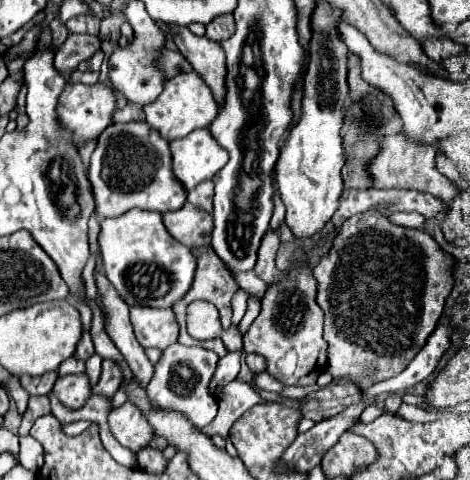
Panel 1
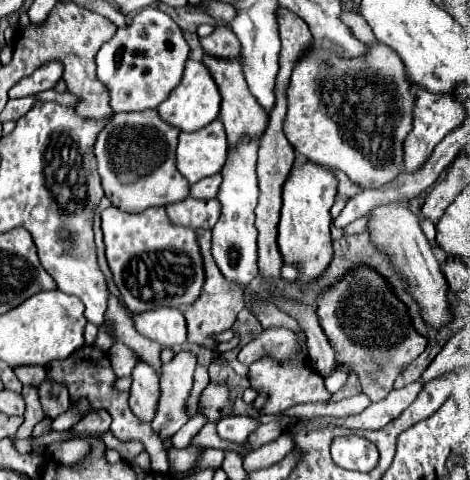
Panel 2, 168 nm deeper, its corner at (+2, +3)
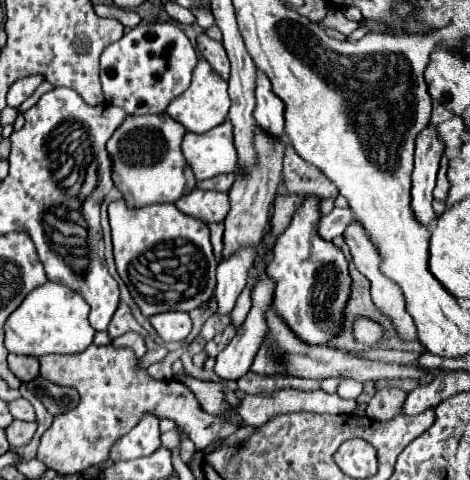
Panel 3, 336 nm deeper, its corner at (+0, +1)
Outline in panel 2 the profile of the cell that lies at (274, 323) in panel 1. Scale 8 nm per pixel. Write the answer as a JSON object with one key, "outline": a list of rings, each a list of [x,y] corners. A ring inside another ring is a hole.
{"outline":[[[296,333],[298,337],[298,353],[296,353],[296,359],[298,363],[294,361],[276,361],[274,357],[266,355],[262,359],[258,359],[256,363],[250,365],[250,385],[252,389],[256,389],[258,393],[268,393],[268,403],[264,405],[262,413],[282,413],[298,403],[316,403],[316,401],[328,401],[330,399],[330,393],[324,391],[324,379],[322,375],[316,373],[316,369],[310,365],[308,361],[308,345],[306,345],[306,335],[304,333]]]}

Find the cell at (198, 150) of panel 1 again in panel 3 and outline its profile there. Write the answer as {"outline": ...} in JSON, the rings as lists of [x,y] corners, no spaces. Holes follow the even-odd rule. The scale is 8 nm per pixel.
{"outline":[[[224,121],[202,135],[186,133],[182,153],[192,167],[196,181],[204,181],[220,173],[232,173],[238,167],[230,121]]]}

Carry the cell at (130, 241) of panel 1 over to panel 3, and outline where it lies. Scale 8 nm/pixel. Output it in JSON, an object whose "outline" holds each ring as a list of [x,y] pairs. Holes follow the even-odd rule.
{"outline":[[[124,199],[108,205],[110,227],[112,227],[112,245],[118,275],[126,283],[134,303],[140,307],[142,315],[152,317],[164,311],[192,311],[206,303],[214,295],[216,287],[216,257],[210,245],[208,225],[200,219],[194,219],[176,209],[174,203],[146,205],[140,209],[130,209]]]}

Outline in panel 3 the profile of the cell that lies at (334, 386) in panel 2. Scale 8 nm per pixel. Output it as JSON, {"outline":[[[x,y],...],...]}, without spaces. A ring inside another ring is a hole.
{"outline":[[[340,383],[338,395],[342,399],[356,399],[362,393],[362,383]]]}

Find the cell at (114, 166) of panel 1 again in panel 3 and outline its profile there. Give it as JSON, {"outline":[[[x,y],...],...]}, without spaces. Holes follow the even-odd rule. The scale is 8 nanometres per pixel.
{"outline":[[[158,113],[146,117],[126,117],[122,127],[118,127],[118,131],[112,135],[108,141],[108,151],[112,157],[112,179],[130,207],[174,203],[196,187],[194,173],[180,149],[184,133],[186,129],[178,121],[170,119],[166,113]]]}

